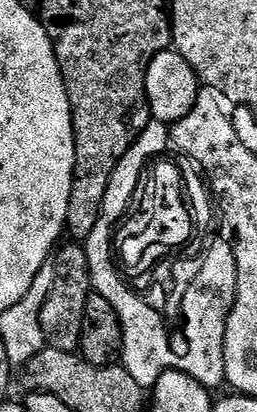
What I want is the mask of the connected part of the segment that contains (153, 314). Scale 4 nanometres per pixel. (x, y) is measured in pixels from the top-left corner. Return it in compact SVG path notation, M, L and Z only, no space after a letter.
M151 121L137 136L135 143L125 152L125 156L117 164L113 176L107 185L105 200L101 208L101 216L97 220L97 228L85 239L88 254L88 267L91 269L91 284L94 293L105 296L119 317L123 329L123 349L121 365L128 370L137 384L144 388L154 386L158 377L166 370L183 370L191 374L201 385L215 392L225 382L225 332L227 317L231 314L236 300L237 260L234 245L228 240L211 238L213 218L199 218L199 214L187 214L189 218L189 234L183 242L173 242L171 246L163 246L161 254L155 254L153 248L145 248L149 242L141 242L141 262L131 268L123 268L125 258L121 258L121 250L125 242L143 236L151 228L153 205L139 204L131 197L133 180L138 177L144 155L159 154L171 145L171 132L168 123Z

